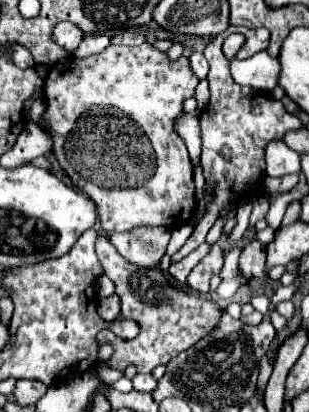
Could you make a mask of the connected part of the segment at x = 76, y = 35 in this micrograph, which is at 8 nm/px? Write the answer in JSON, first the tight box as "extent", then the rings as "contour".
{"extent":[51,22,83,54],"contour":[[[59,22],[53,28],[51,40],[55,40],[57,46],[61,46],[65,52],[73,54],[75,48],[79,46],[79,42],[83,40],[83,30],[77,24],[73,24],[73,22]]]}

